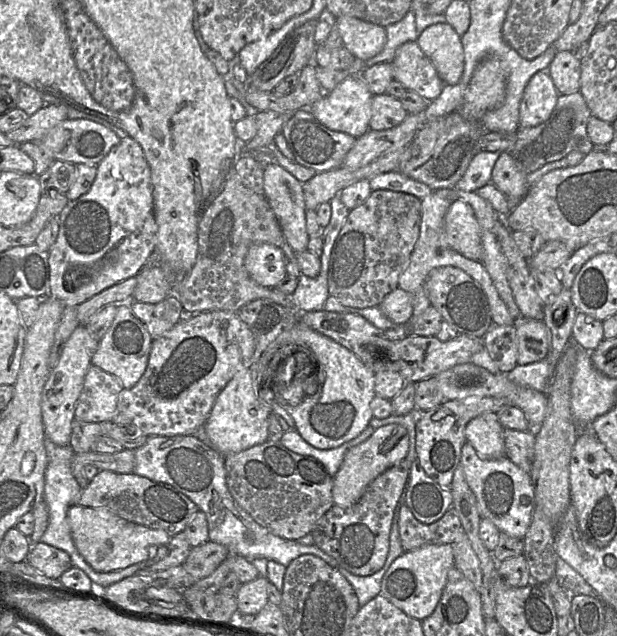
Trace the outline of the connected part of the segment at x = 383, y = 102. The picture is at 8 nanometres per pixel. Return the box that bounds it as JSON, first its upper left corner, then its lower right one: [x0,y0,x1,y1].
[369,94,408,130]

